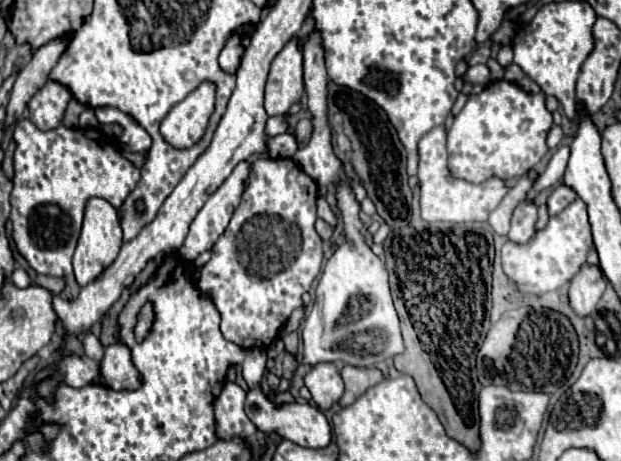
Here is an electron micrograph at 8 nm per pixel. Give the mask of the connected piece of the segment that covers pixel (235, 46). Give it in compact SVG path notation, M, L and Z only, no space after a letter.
M235 33L233 37L229 37L225 49L221 51L219 65L221 65L227 73L235 73L237 67L239 67L241 55L243 55L243 47L241 47L241 41L239 41L239 33Z

